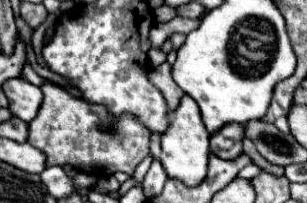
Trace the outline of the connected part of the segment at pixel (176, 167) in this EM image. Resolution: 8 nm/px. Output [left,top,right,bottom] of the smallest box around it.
[161,95,209,185]

